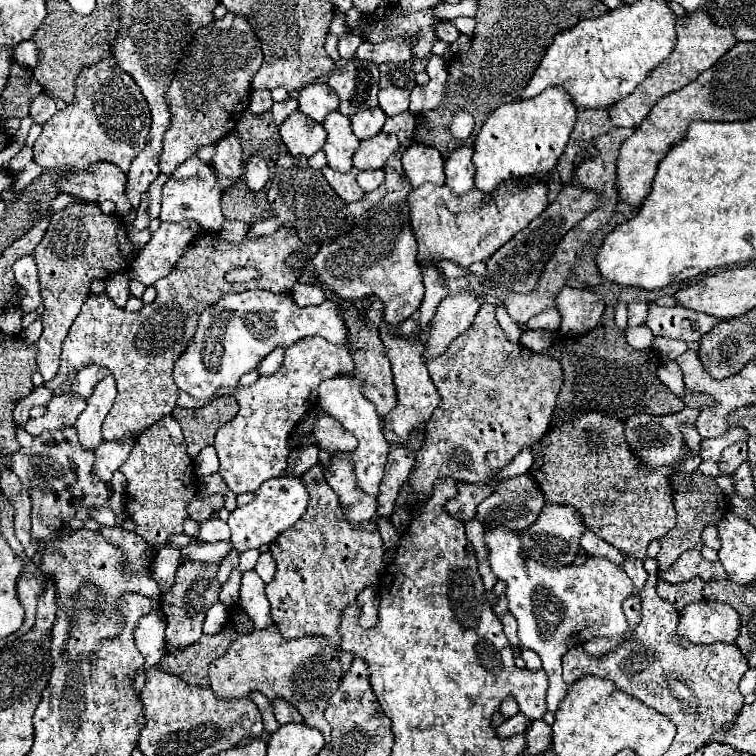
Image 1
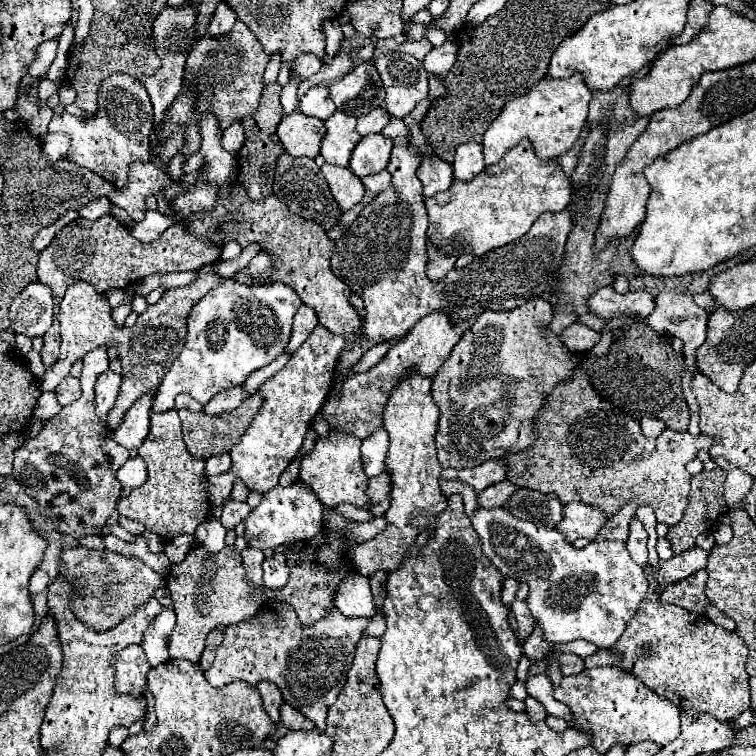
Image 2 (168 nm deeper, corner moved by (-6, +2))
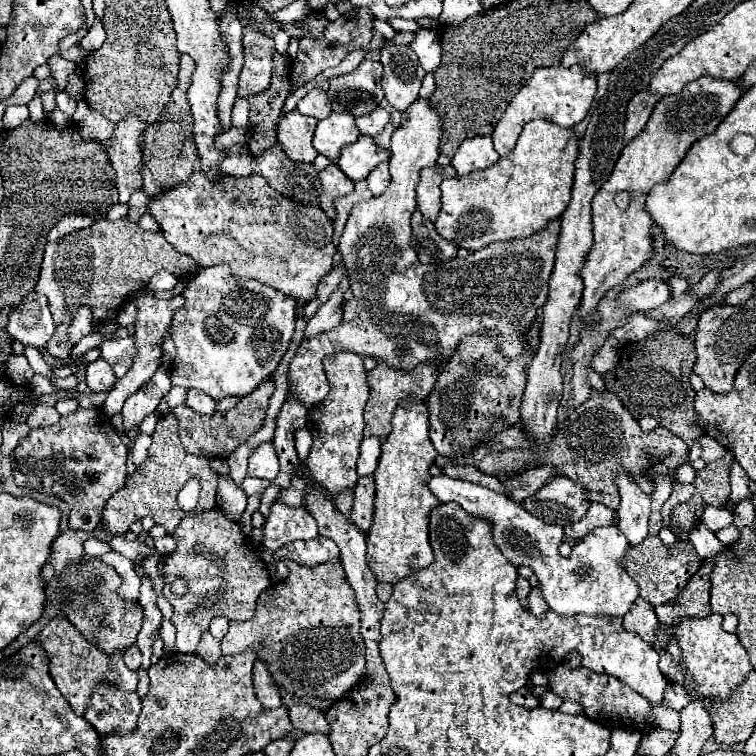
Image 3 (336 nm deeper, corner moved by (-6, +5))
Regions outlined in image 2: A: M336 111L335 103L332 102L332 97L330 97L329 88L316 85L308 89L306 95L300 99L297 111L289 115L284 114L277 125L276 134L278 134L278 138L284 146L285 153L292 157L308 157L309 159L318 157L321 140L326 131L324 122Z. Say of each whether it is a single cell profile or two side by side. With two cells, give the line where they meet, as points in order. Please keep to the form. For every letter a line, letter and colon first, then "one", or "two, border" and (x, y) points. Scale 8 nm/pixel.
A: two, border (298, 108), (301, 112), (324, 121)

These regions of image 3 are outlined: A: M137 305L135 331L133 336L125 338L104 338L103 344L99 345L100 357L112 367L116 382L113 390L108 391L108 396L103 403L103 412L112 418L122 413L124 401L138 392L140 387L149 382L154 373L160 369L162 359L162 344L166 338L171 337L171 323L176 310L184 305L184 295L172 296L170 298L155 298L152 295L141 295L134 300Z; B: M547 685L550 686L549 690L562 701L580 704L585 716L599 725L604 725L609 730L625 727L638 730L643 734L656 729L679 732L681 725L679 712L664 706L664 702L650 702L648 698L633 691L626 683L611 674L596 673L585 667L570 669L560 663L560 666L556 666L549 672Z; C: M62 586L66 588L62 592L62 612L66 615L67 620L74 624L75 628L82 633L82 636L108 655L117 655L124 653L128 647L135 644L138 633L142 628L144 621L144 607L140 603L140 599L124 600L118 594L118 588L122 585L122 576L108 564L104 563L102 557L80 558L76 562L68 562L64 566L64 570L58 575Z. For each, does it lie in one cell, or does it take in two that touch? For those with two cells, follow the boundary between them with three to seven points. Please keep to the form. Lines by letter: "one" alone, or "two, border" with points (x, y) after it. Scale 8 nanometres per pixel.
A: two, border (133, 336), (134, 355), (132, 363), (116, 379)
B: one
C: one

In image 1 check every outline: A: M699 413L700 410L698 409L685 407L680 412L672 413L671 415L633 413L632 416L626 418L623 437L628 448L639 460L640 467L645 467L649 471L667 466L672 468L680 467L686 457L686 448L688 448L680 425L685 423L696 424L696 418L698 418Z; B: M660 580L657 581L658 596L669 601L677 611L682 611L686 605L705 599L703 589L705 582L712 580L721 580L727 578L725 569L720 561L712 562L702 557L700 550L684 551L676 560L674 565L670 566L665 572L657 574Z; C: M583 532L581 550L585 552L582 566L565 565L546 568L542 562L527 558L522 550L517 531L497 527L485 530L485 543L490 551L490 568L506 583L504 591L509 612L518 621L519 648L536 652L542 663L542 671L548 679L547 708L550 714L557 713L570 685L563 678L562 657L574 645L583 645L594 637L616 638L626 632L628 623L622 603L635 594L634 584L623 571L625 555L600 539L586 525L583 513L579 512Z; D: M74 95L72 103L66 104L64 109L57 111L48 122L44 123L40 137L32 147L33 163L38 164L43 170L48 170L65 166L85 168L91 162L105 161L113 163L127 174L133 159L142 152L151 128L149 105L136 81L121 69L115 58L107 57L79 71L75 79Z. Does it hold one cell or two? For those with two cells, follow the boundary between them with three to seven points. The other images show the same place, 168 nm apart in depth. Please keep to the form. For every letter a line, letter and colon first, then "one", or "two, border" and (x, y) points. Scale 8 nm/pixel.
A: one
B: two, border (660, 579), (670, 583), (678, 583), (699, 577), (704, 582)
C: two, border (586, 556), (604, 556), (622, 569)
D: one

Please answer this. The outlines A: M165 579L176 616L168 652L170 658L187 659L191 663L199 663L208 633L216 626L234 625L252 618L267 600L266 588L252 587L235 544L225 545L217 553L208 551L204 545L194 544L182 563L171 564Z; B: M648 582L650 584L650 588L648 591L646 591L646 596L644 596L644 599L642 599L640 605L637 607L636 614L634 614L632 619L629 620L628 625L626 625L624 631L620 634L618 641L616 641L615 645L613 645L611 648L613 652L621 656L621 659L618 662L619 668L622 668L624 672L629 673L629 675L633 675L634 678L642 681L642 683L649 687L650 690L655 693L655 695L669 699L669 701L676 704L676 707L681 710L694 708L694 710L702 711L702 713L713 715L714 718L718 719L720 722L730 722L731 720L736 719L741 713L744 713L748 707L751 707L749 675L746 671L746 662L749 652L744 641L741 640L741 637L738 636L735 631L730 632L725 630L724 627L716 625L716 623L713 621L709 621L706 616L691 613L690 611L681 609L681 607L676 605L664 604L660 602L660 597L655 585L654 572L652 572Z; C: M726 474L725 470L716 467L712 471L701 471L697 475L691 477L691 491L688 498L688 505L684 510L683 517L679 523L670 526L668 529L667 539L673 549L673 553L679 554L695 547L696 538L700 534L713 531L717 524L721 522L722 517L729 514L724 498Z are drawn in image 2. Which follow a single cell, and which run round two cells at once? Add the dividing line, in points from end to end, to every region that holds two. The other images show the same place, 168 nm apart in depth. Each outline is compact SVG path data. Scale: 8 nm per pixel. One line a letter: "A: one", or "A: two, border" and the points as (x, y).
A: one
B: one
C: one

